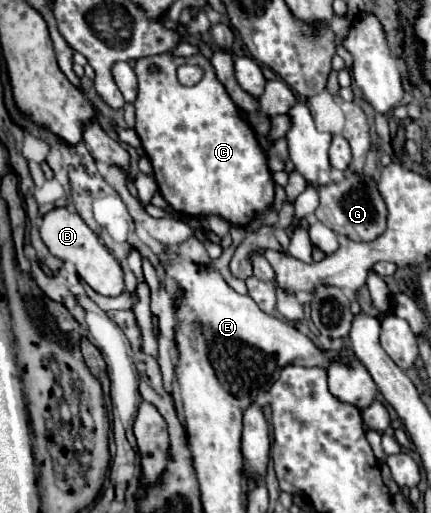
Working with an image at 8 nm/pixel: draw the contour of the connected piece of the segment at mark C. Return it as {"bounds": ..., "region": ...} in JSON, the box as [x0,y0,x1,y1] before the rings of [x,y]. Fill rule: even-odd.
{"bounds":[135,52,275,226],"region":[[[171,52],[139,58],[135,64],[135,74],[139,80],[139,94],[135,100],[135,132],[141,138],[141,144],[147,152],[147,158],[153,166],[155,182],[159,186],[161,196],[167,204],[179,212],[181,216],[205,218],[205,216],[221,216],[233,226],[247,226],[255,220],[257,214],[269,210],[273,206],[275,182],[271,170],[267,166],[265,150],[261,148],[253,128],[243,118],[243,112],[227,94],[225,86],[219,82],[211,60],[201,54],[191,58],[179,58]],[[149,64],[161,68],[159,74],[149,74]],[[181,64],[197,64],[205,70],[203,80],[193,88],[185,88],[177,82],[175,70]]]}

